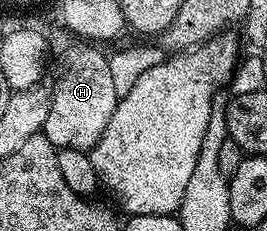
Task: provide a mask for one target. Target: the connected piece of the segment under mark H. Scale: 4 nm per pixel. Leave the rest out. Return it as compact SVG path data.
M83 42L78 45L67 49L57 64L57 81L51 84L51 110L43 135L58 150L71 148L74 152L88 153L103 138L119 97L111 79L109 56L95 49L98 47Z

